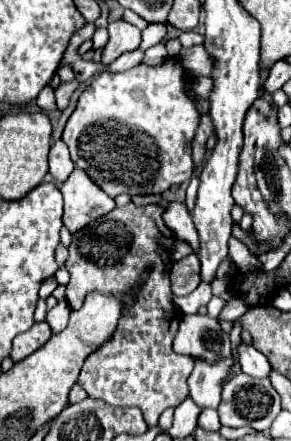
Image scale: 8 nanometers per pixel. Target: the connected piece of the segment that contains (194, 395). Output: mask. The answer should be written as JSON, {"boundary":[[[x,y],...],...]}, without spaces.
{"boundary":[[[232,358],[222,360],[220,364],[208,364],[208,362],[196,362],[194,370],[188,378],[190,398],[196,402],[198,408],[216,408],[220,404],[220,392],[222,392],[222,378],[228,374],[228,368],[232,366]]]}

